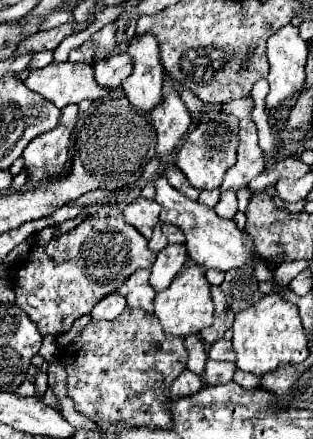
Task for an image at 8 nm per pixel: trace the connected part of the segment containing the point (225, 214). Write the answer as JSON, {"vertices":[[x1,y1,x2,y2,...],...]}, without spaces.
{"vertices":[[226,191,226,193,220,197,220,201,218,201,218,205,214,207,214,210,220,217,234,219,235,214,238,213,236,193]]}

